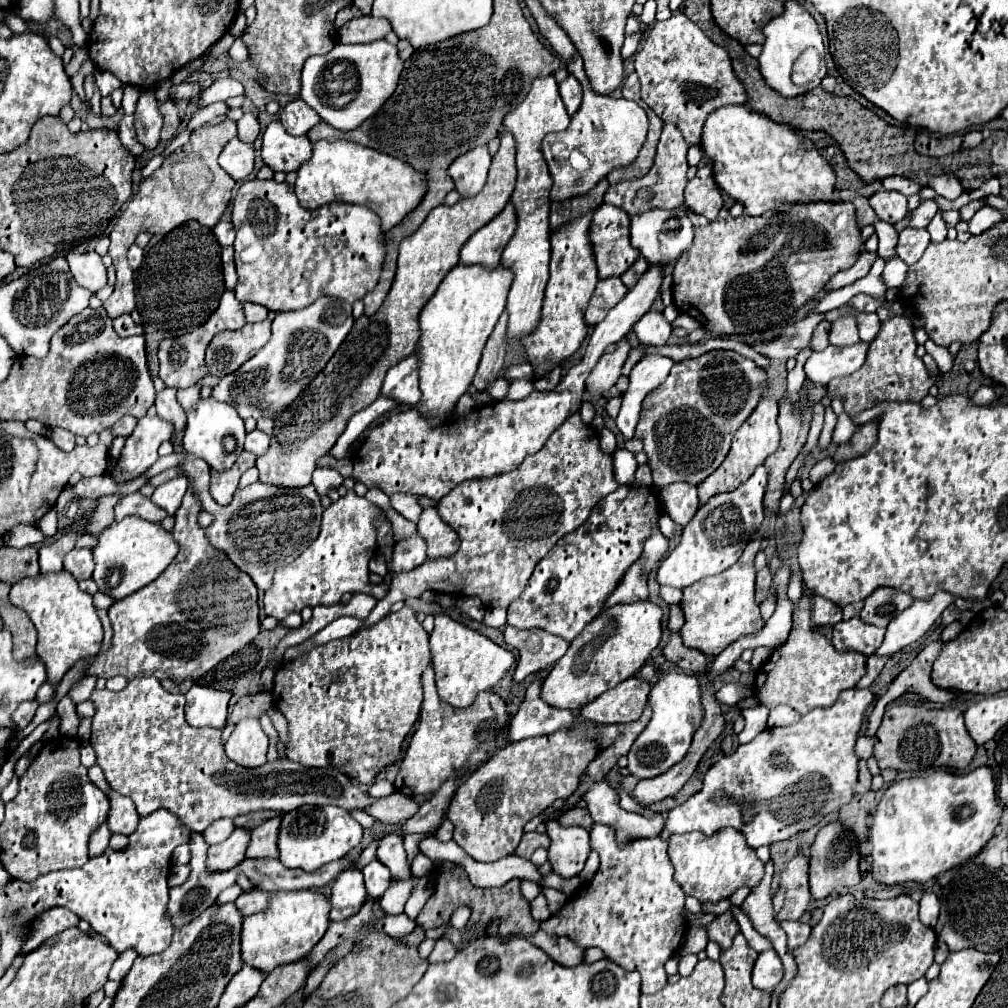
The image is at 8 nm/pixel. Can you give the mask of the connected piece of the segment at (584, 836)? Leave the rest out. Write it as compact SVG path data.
M548 820L545 826L552 840L548 848L548 862L552 864L552 870L562 878L578 876L590 852L588 830L580 826L564 828L556 820Z

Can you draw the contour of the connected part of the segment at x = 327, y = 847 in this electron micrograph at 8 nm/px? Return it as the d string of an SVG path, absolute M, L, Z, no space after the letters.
M302 806L294 812L286 812L280 822L278 850L280 862L288 868L302 868L314 872L320 866L338 860L354 850L362 840L362 826L350 816L348 810L338 806Z

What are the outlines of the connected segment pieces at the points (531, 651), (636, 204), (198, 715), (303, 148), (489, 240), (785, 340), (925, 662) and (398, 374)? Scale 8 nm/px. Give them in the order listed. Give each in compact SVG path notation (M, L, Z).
M512 626L504 628L504 640L518 650L518 666L514 670L514 680L522 682L528 674L534 674L538 670L544 670L548 664L554 664L560 659L567 651L569 643L562 637L555 636L554 634L546 634L544 630L518 630Z
M666 122L662 128L658 152L656 152L656 158L654 158L650 172L646 176L638 176L638 180L618 182L614 186L608 186L608 190L604 194L604 202L626 210L630 216L642 214L652 208L678 208L678 206L682 206L684 186L688 182L688 178L686 178L686 170L688 170L686 152L688 152L688 144L686 144L684 136L680 134L678 126L672 122Z
M194 684L186 692L186 720L192 726L224 728L228 714L228 700L230 692L220 692Z
M272 120L262 136L262 160L272 170L296 172L302 162L312 156L312 142L308 136L290 136L280 120Z
M508 204L500 216L496 216L492 222L488 222L484 228L480 228L474 236L468 238L468 242L460 250L460 262L472 266L486 266L496 268L500 262L500 254L510 240L510 236L516 230L516 216L512 204Z
M812 313L804 320L786 322L780 338L772 342L756 342L754 350L768 358L786 358L786 360L794 358L800 352L800 348L806 346L812 332L812 324L818 324L823 320L824 314Z
M936 640L936 642L930 642L904 670L902 674L890 684L888 692L884 696L878 698L876 702L876 708L874 712L870 714L868 718L868 730L866 734L872 736L876 734L880 722L882 722L882 714L884 714L884 708L886 704L890 704L892 700L896 700L898 696L906 694L912 690L912 694L918 694L922 698L928 698L930 702L940 702L940 704L946 704L950 702L956 694L954 692L948 692L948 690L940 690L932 684L930 680L930 670L932 670L932 662L938 658L938 652L942 650L942 640Z
M414 354L388 370L384 384L380 388L380 396L396 400L398 404L404 404L404 406L414 406L420 400Z

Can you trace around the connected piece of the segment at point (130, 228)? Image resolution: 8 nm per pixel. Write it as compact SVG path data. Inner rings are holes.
M224 120L216 126L200 126L192 132L190 140L182 148L172 152L152 176L142 178L138 194L128 202L126 210L122 212L122 216L118 218L116 226L110 232L108 254L114 260L116 286L114 294L104 302L104 308L112 318L130 314L136 308L134 272L128 264L127 252L140 232L164 236L166 232L178 228L188 220L198 220L208 228L220 222L232 198L234 178L226 170L222 170L222 166L218 164L218 156L224 144L234 136L236 136L236 122L232 120ZM206 168L210 168L210 176L206 176Z

